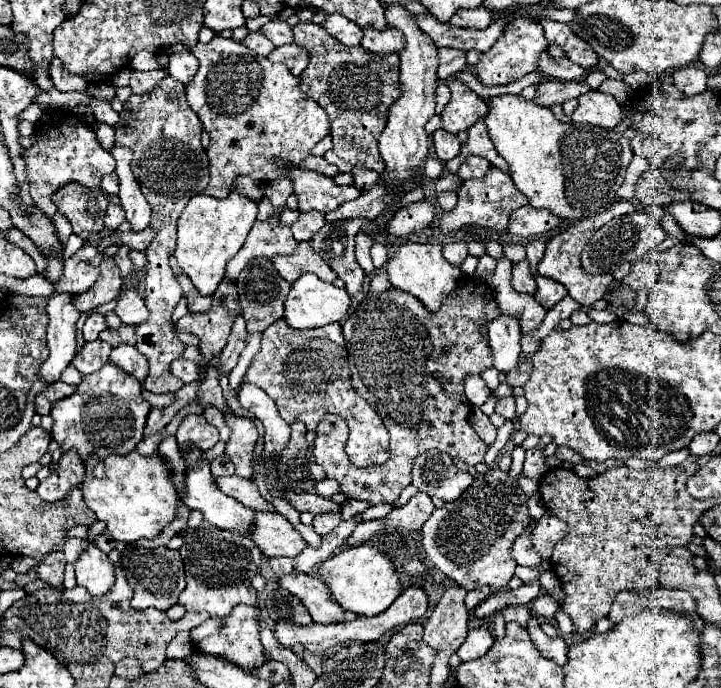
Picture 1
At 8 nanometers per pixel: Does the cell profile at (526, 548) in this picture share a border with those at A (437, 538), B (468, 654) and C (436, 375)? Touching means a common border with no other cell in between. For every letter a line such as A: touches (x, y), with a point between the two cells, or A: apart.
A: touches (513, 544)
B: apart
C: apart

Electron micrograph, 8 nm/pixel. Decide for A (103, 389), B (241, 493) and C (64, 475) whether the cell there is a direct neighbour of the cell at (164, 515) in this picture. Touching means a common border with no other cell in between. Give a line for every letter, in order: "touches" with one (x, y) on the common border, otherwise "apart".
A: touches (108, 455)
B: apart
C: touches (83, 474)

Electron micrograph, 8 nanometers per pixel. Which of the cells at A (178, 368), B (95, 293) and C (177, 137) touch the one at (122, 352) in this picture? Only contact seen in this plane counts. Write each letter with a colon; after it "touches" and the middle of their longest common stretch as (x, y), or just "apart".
A: apart
B: apart
C: touches (146, 360)

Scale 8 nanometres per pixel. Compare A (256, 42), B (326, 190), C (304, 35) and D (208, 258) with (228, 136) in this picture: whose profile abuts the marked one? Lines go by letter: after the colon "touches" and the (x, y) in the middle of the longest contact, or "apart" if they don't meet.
A: touches (253, 50)
B: touches (290, 165)
C: touches (316, 102)
D: touches (216, 196)

